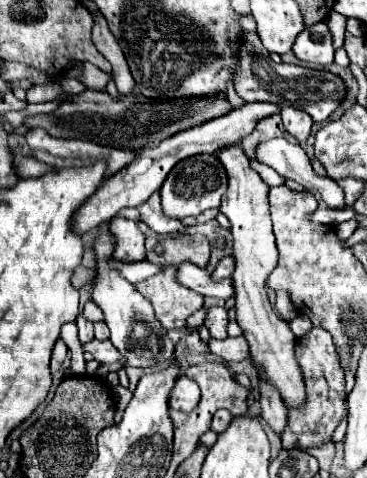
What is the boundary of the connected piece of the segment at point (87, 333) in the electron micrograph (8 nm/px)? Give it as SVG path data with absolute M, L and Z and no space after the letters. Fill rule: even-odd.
M79 315L75 323L77 323L77 327L79 327L79 341L81 341L81 343L93 341L93 323L87 321L83 315Z

